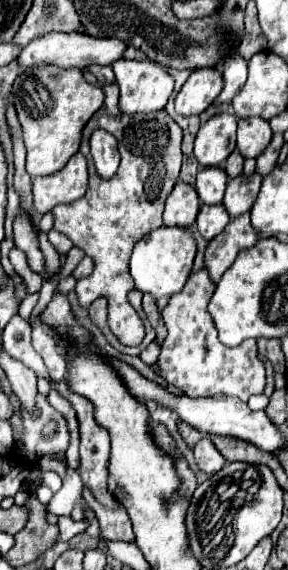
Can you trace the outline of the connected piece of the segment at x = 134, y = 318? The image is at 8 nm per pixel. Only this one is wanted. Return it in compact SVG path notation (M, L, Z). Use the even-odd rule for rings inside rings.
M104 84L104 104L102 108L88 120L82 130L80 152L88 158L88 174L90 184L86 196L76 202L60 204L52 210L54 214L54 230L64 232L74 246L84 250L94 260L94 272L76 282L76 298L82 308L88 308L98 296L110 296L110 322L112 334L126 346L138 346L144 338L142 322L136 310L130 306L126 294L134 288L134 282L128 272L128 260L134 244L154 228L162 226L164 202L172 188L178 182L180 166L182 166L182 128L168 116L166 110L154 114L136 114L124 116L118 110L118 86ZM104 128L112 136L116 136L122 164L110 180L102 180L90 156L88 140L92 130Z

